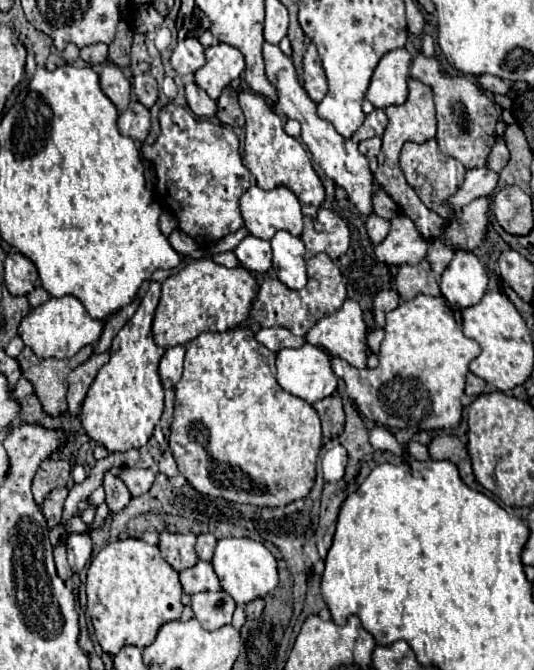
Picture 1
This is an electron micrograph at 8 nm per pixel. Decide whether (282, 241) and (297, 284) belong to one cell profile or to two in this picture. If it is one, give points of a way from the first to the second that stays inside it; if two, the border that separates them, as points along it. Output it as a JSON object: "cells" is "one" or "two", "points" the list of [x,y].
{"cells":"one","points":[[286,258],[301,277]]}

